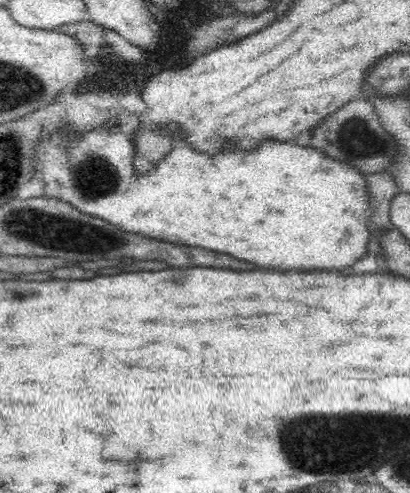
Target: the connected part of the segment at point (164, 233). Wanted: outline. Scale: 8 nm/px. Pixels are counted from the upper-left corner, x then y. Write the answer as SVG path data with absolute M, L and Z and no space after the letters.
M104 128L103 130L92 130L82 136L80 141L74 143L64 140L64 136L58 132L58 129L50 133L48 141L40 141L40 157L38 161L42 163L42 181L44 181L43 195L48 198L57 198L64 200L70 205L73 205L78 211L92 215L108 221L122 231L146 236L152 239L170 241L174 245L188 245L188 247L202 247L202 249L210 249L210 251L218 251L218 253L228 253L240 261L248 261L248 263L256 263L260 267L266 269L314 269L314 267L322 267L322 269L342 269L342 267L352 267L356 261L366 257L367 247L370 242L370 233L373 229L371 223L371 215L373 209L368 201L367 196L367 181L365 174L359 169L346 165L342 161L338 161L326 155L321 149L314 147L305 148L299 145L290 144L289 142L279 142L278 140L263 141L255 150L250 150L246 153L224 153L224 155L202 155L196 153L194 149L190 149L188 144L180 136L173 139L174 149L172 153L162 158L158 162L158 167L146 175L146 177L136 177L134 169L132 169L132 142L130 137L124 135L120 128Z

